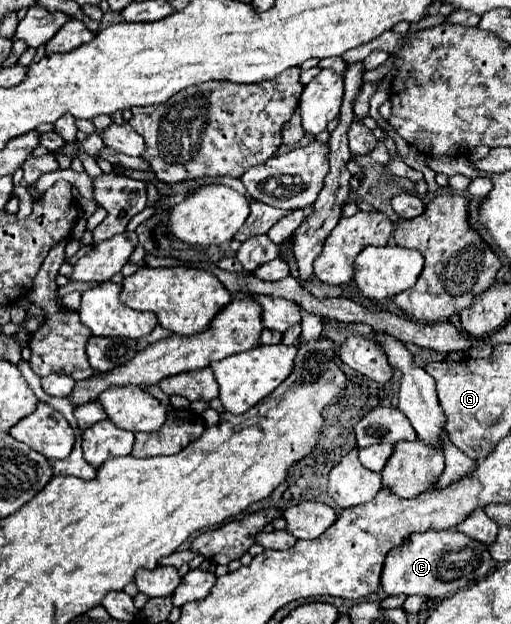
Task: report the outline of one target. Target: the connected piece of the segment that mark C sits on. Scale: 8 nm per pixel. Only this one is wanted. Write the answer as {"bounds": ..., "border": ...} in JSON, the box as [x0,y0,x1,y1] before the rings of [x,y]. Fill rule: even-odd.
{"bounds":[381,529,493,599],"border":[[[449,529],[449,531],[427,531],[413,533],[405,539],[405,545],[387,553],[381,573],[381,591],[389,597],[393,595],[425,595],[429,599],[443,599],[445,595],[453,595],[471,583],[481,581],[491,571],[493,557],[485,549],[483,543],[469,539],[467,535]],[[465,551],[465,565],[449,563],[447,557],[451,553]]]}

